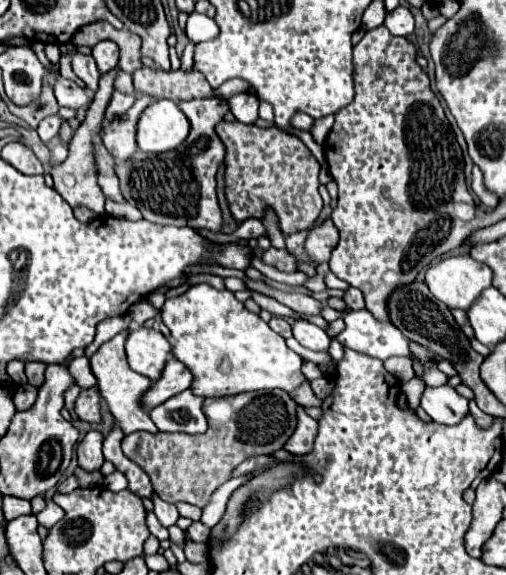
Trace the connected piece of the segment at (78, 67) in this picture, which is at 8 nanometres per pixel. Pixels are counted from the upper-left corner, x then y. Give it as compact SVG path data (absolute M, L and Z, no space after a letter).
M76 53L74 59L72 59L72 69L84 81L84 85L90 91L96 91L98 89L98 81L100 81L102 73L98 71L92 55L80 55L80 53Z

